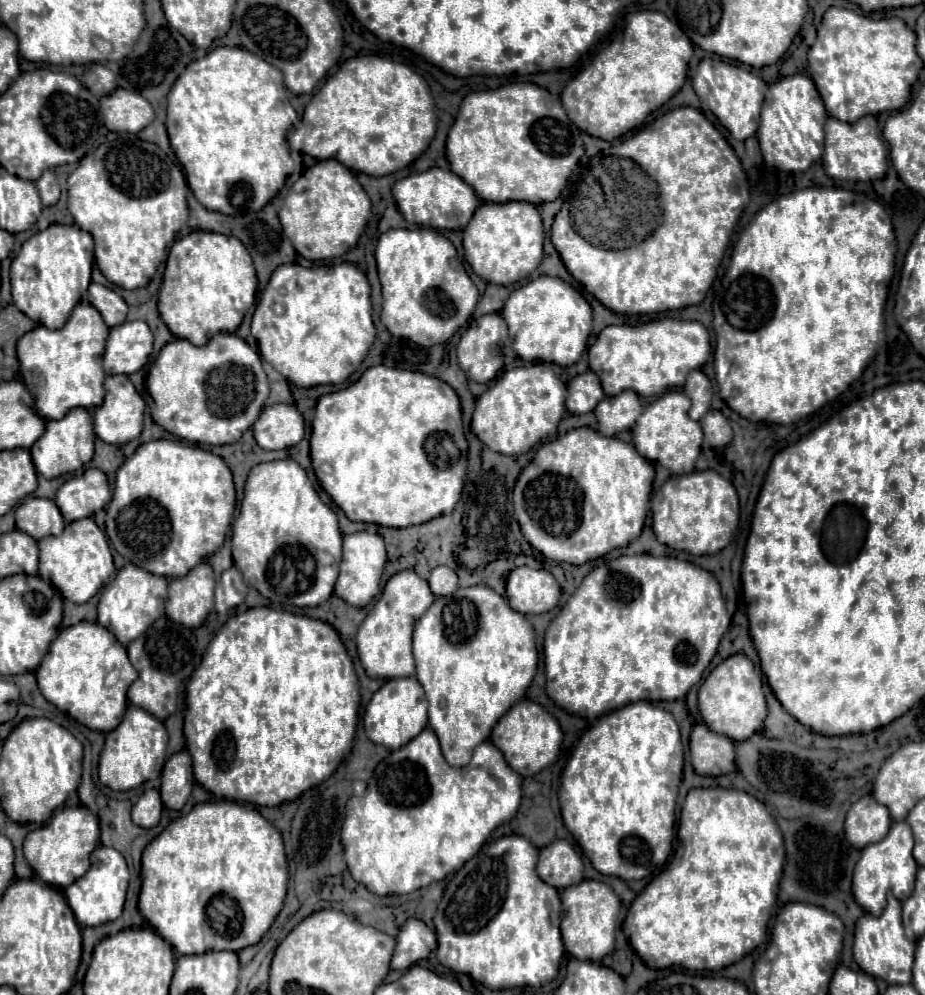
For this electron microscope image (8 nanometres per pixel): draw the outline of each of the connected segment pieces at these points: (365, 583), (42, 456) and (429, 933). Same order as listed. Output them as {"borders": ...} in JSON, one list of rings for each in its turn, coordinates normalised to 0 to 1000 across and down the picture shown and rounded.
{"borders":[[[[389,534],[383,538],[374,538],[368,578],[365,578],[361,596],[378,608],[385,608],[385,610],[398,608],[411,594],[411,580],[413,580],[415,568],[417,568],[417,550],[415,550],[415,542],[409,536]]],[[[78,411],[65,423],[52,423],[48,437],[32,449],[39,473],[50,481],[58,481],[86,471],[89,467],[97,465],[102,457],[102,441],[104,437],[99,433],[99,417],[93,411]]],[[[439,924],[428,940],[424,974],[441,974],[471,954],[471,938],[456,924]]]]}

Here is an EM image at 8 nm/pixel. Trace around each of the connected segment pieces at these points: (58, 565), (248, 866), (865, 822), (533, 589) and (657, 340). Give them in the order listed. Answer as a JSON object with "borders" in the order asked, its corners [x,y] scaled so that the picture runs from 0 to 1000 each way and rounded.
{"borders":[[[[99,520],[74,526],[63,540],[48,540],[43,548],[43,580],[58,588],[69,602],[80,606],[95,604],[123,578],[123,564],[112,536]]],[[[234,805],[234,807],[214,807],[210,813],[199,819],[188,823],[154,857],[154,895],[151,895],[151,908],[149,914],[156,920],[160,928],[169,932],[169,936],[195,958],[195,960],[210,960],[210,958],[223,958],[227,954],[246,954],[246,956],[259,956],[264,952],[277,950],[283,940],[292,934],[296,928],[298,920],[305,914],[307,902],[309,902],[309,889],[311,889],[311,867],[309,867],[309,857],[307,857],[307,847],[303,835],[288,825],[275,811],[255,807],[255,805]]],[[[934,799],[919,811],[912,833],[915,833],[915,843],[923,851],[932,853],[958,841],[962,829],[964,821],[958,809],[951,809],[943,799]]],[[[558,570],[549,578],[547,600],[556,614],[588,616],[603,608],[605,588],[597,576],[575,570]]],[[[718,319],[694,327],[657,327],[649,333],[644,345],[636,351],[636,365],[646,375],[653,395],[668,397],[677,391],[690,397],[716,397],[726,389],[737,389],[742,377],[759,369],[768,359],[765,331],[755,323]]]]}

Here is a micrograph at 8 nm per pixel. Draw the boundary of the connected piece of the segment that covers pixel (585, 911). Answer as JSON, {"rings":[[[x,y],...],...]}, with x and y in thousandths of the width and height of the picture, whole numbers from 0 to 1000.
{"rings":[[[631,883],[608,895],[608,946],[612,956],[629,966],[649,966],[664,954],[670,904],[657,887]]]}

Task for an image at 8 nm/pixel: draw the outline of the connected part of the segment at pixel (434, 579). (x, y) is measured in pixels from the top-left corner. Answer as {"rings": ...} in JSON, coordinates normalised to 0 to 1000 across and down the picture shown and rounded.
{"rings":[[[471,570],[463,580],[469,598],[486,598],[495,590],[495,578],[486,570]]]}

